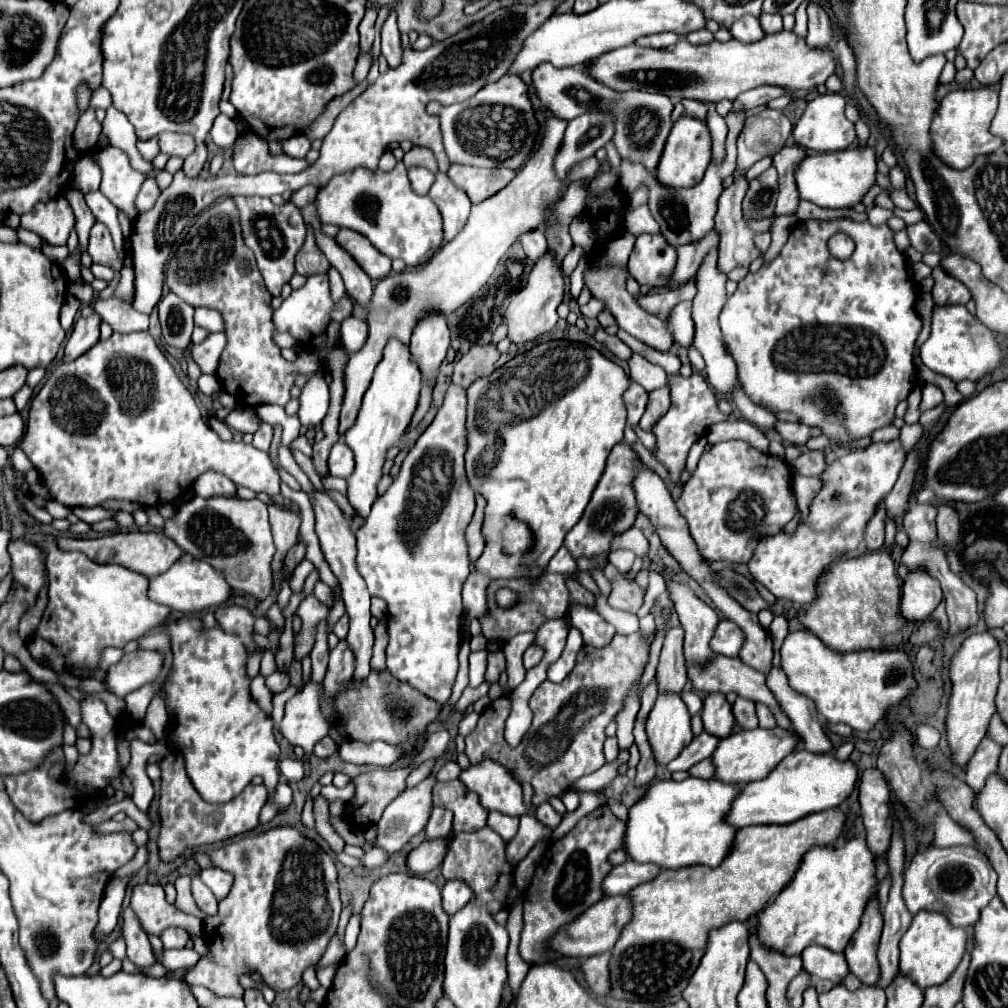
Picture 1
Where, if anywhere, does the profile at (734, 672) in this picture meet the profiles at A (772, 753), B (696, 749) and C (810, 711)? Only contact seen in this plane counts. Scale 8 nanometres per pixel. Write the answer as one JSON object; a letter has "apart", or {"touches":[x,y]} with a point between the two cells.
{"A":{"touches":[784,730]},"B":"apart","C":{"touches":[779,704]}}

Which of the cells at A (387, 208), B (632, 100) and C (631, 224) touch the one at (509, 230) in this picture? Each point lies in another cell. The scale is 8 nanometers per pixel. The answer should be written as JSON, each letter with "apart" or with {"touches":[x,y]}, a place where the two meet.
{"A":{"touches":[426,260]},"B":{"touches":[560,118]},"C":"apart"}

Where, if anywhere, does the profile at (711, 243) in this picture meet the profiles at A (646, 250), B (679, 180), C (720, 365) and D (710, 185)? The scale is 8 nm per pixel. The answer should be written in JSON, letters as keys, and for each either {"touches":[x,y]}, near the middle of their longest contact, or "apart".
{"A":{"touches":[675,265]},"B":"apart","C":{"touches":[703,260]},"D":{"touches":[697,239]}}

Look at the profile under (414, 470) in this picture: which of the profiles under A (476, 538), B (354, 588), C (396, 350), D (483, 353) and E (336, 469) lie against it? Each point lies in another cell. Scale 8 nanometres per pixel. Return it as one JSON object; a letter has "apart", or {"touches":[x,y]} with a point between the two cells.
{"A":{"touches":[466,528]},"B":{"touches":[357,567]},"C":{"touches":[371,507]},"D":{"touches":[459,385]},"E":"apart"}

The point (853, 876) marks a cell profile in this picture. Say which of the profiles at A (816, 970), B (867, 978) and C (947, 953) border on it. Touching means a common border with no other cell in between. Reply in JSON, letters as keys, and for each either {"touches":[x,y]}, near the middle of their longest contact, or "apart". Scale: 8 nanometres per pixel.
{"A":{"touches":[821,946]},"B":{"touches":[859,924]},"C":"apart"}

